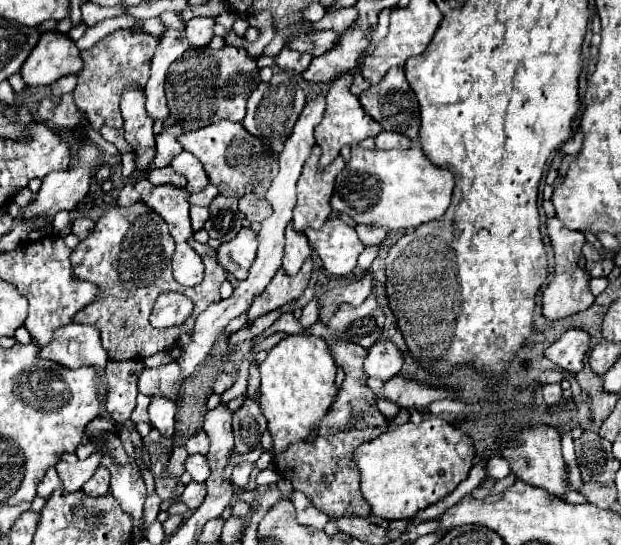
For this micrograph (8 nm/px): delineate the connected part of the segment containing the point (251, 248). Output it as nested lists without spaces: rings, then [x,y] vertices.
[[[243,227],[235,235],[235,239],[231,239],[229,243],[221,243],[217,249],[219,263],[237,279],[247,277],[249,267],[253,265],[253,257],[257,257],[257,233],[249,227]]]

